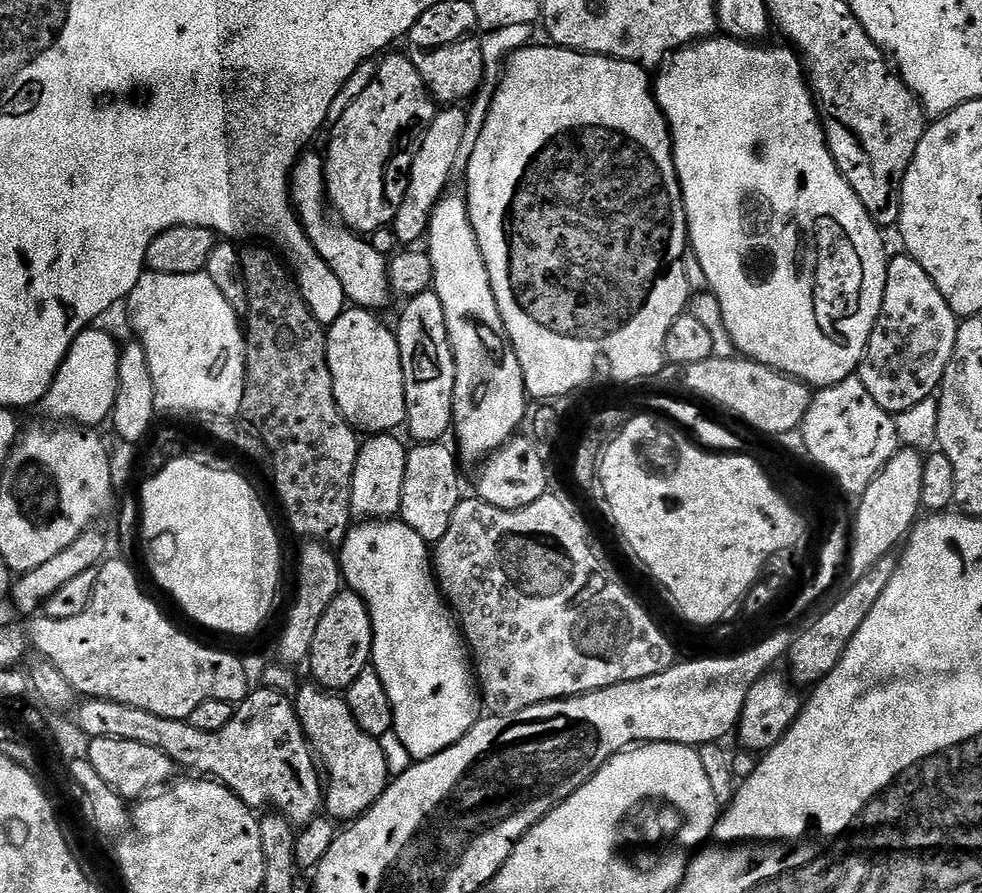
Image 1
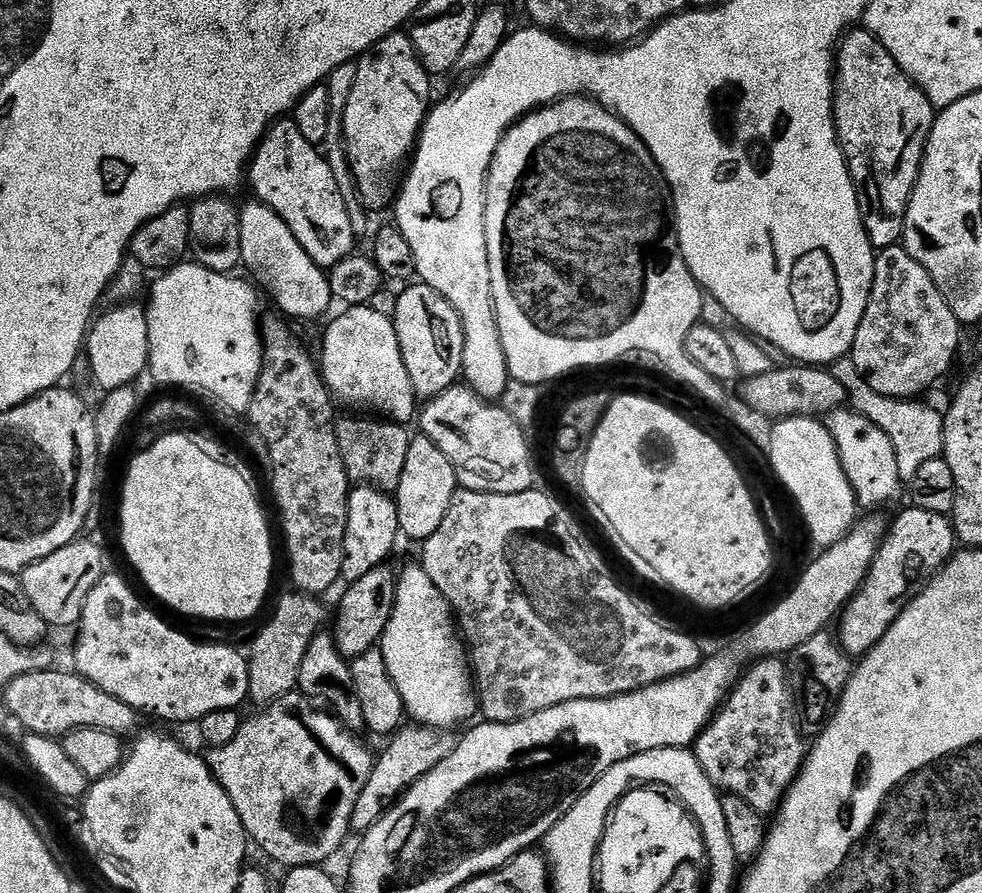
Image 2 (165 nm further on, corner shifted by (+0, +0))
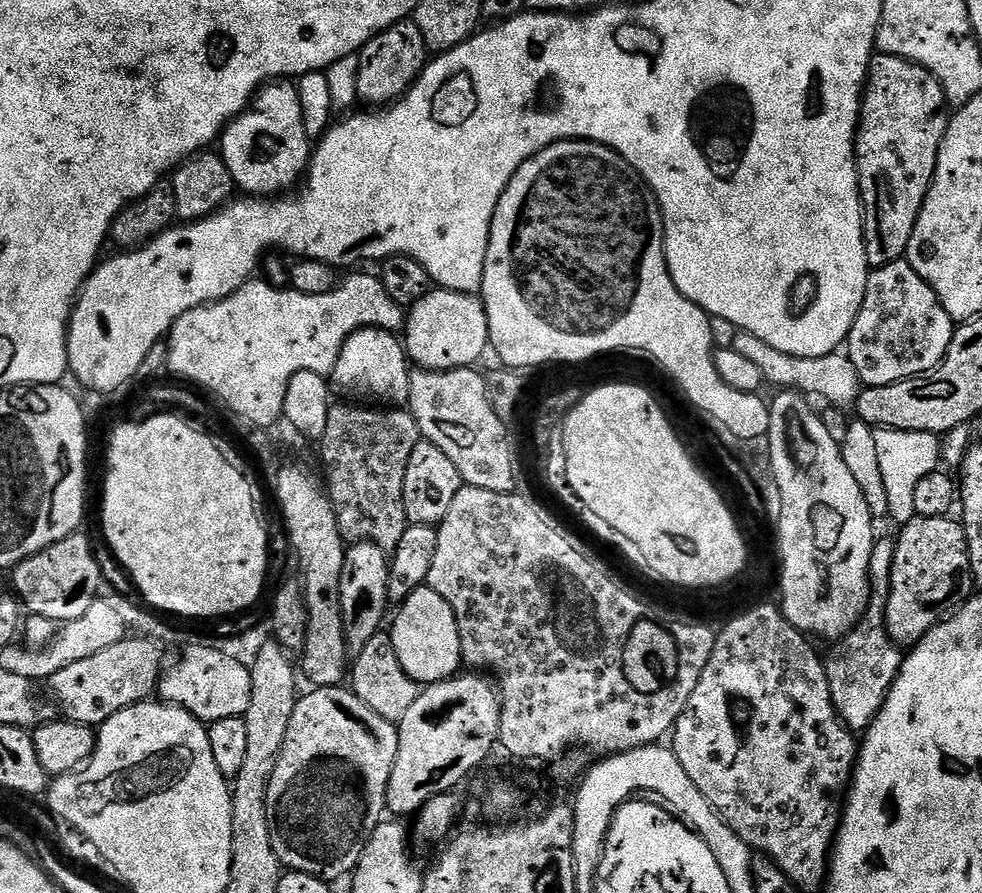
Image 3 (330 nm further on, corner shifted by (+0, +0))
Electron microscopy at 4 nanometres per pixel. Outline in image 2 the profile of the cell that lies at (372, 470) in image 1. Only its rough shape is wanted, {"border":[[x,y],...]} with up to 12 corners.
{"border":[[375,486],[348,494],[344,575],[381,567],[401,539],[395,499]]}

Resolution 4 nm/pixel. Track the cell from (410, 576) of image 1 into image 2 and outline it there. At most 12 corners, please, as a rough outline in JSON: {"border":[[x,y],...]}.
{"border":[[419,563],[399,573],[378,647],[405,713],[477,715],[452,607]]}

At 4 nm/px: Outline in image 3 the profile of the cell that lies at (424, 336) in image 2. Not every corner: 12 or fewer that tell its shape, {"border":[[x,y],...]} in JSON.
{"border":[[437,287],[406,312],[417,369],[471,368],[490,348],[483,299]]}

